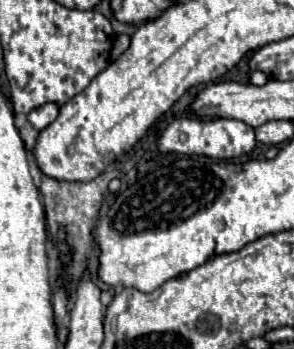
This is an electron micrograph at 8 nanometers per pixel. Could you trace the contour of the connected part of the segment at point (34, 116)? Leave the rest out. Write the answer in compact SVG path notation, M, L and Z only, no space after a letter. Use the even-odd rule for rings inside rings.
M44 104L44 106L40 106L28 114L28 122L34 126L34 130L40 132L50 122L54 122L56 116L58 116L58 106L56 104Z

